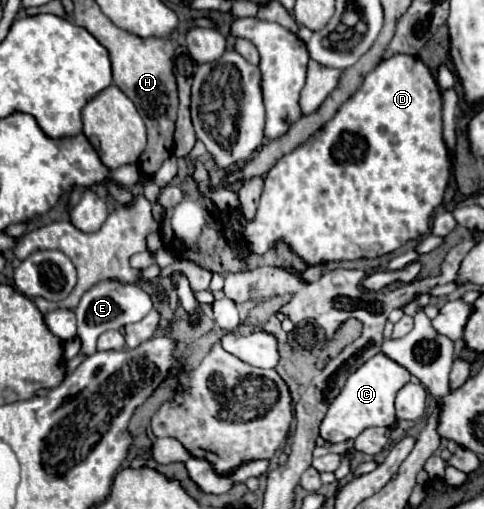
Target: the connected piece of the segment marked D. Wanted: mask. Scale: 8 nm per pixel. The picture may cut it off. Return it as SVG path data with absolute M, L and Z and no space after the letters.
M394 55L394 57L378 63L376 69L372 69L364 77L362 87L338 109L334 119L330 119L322 127L322 131L314 133L306 143L296 147L292 153L284 155L270 169L270 173L264 179L264 191L258 201L256 217L254 217L254 221L246 223L244 237L246 237L250 251L254 251L254 253L266 253L268 249L276 247L278 243L286 243L290 247L290 251L294 255L298 255L300 259L304 259L308 265L328 263L328 261L352 261L352 259L362 259L362 257L382 257L382 255L396 251L398 247L406 245L412 239L420 239L422 235L426 235L430 231L430 217L432 217L434 209L442 203L444 189L448 185L448 177L450 177L450 157L448 157L448 149L446 149L446 143L442 137L442 99L440 99L436 79L432 77L430 69L418 57Z

